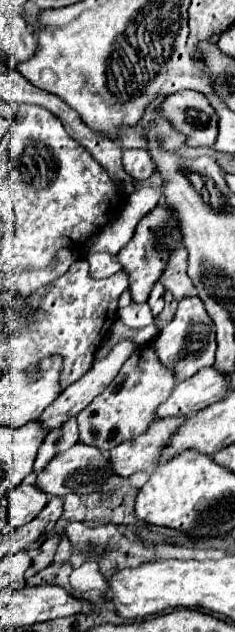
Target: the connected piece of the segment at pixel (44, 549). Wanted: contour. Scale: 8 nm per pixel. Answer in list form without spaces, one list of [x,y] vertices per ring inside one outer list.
[[[53,532],[49,540],[43,542],[43,546],[35,552],[31,552],[31,558],[33,558],[33,568],[35,570],[43,570],[47,568],[51,562],[53,562],[53,556],[55,556],[55,550],[61,542],[61,534],[59,532]]]

